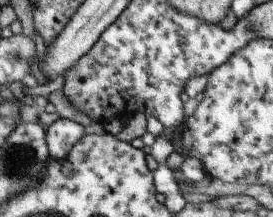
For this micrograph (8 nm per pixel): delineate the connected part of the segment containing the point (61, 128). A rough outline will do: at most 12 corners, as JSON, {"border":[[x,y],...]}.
{"border":[[57,117],[45,128],[49,158],[64,160],[89,129]]}

